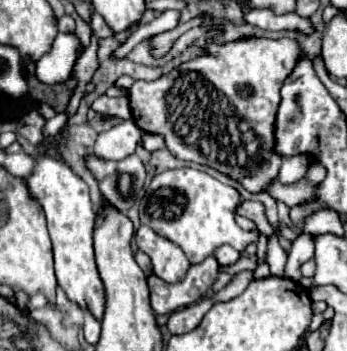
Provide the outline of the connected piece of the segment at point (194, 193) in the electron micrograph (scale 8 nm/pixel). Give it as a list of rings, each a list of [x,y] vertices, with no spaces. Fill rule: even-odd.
[[[165,170],[151,180],[139,206],[139,220],[141,224],[153,228],[159,236],[177,244],[193,264],[201,262],[201,258],[211,256],[217,246],[229,244],[235,250],[243,252],[247,244],[257,242],[259,232],[243,232],[237,226],[233,216],[237,204],[239,192],[235,188],[221,184],[201,170]]]

